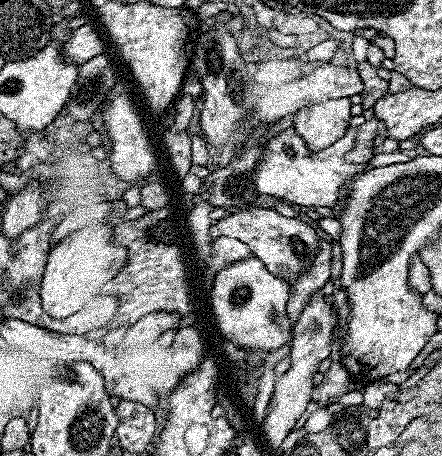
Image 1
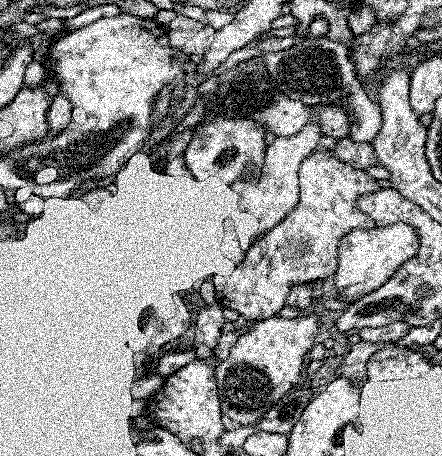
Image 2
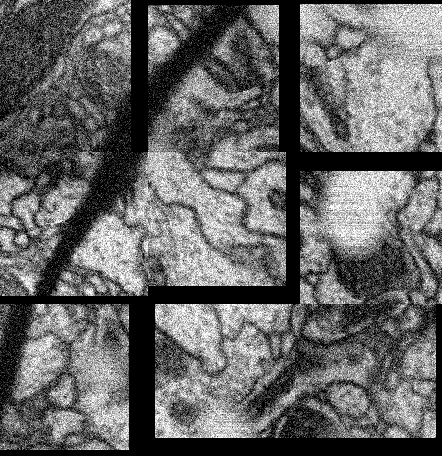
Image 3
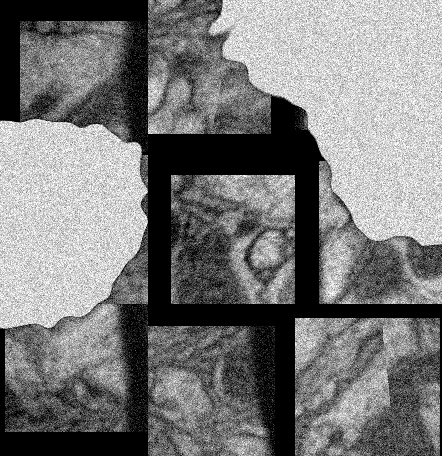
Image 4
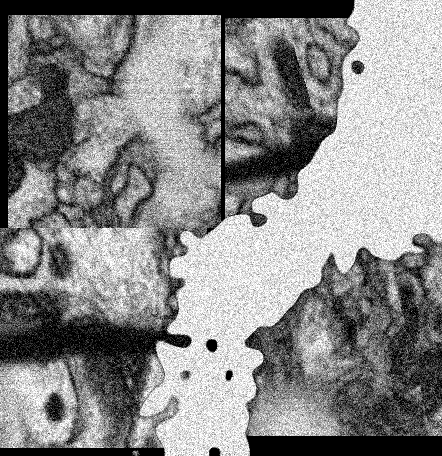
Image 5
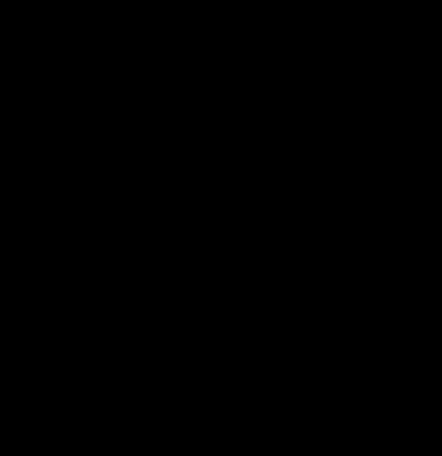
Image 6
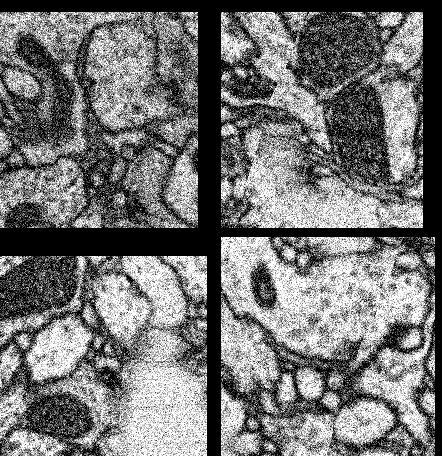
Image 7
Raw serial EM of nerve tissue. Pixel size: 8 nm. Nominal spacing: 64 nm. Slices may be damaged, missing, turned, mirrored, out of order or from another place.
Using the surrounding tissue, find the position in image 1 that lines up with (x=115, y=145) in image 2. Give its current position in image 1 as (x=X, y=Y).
(x=356, y=267)

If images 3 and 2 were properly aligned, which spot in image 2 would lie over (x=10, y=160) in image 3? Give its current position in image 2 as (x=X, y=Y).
(x=146, y=454)

